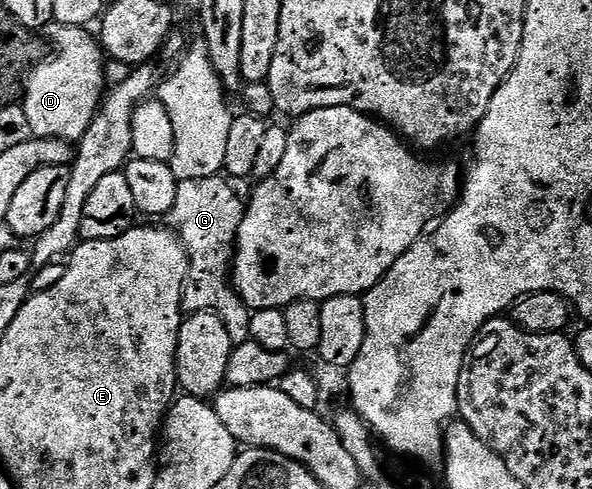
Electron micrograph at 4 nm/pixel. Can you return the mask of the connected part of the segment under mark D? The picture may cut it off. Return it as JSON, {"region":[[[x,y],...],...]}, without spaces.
{"region":[[[54,24],[48,32],[52,41],[55,43],[56,55],[46,63],[40,62],[28,74],[29,79],[25,81],[21,106],[30,122],[31,131],[34,138],[57,138],[68,143],[77,143],[83,137],[85,131],[91,125],[92,119],[98,113],[98,108],[102,102],[106,82],[107,59],[104,54],[102,44],[98,38],[84,26],[69,26]]]}

